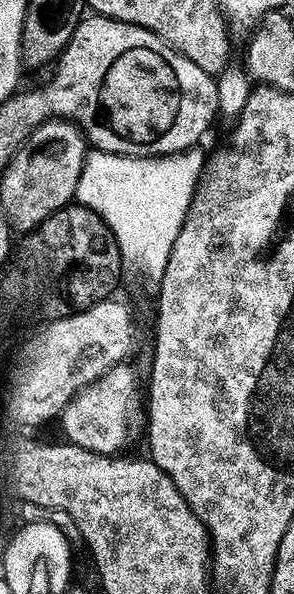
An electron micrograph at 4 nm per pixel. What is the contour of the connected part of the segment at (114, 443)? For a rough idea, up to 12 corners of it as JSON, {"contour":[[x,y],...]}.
{"contour":[[116,364],[61,411],[64,439],[120,453],[137,376]]}

